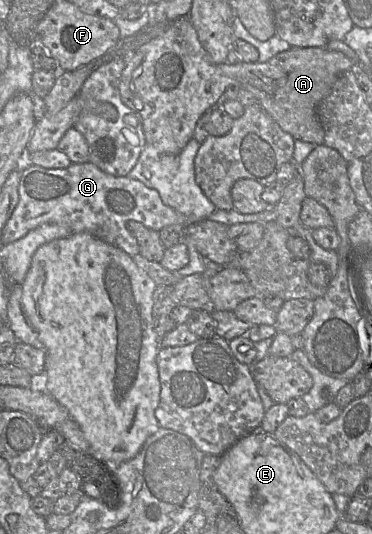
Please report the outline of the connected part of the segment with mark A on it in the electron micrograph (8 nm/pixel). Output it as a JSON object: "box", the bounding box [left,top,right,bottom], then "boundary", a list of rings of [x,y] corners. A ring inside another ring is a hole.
{"box":[119,17,353,155],"boundary":[[[189,17],[174,20],[159,36],[140,46],[122,71],[119,91],[122,102],[141,117],[145,139],[159,154],[178,155],[193,138],[199,118],[208,109],[216,106],[229,86],[250,91],[258,104],[275,120],[280,128],[295,140],[322,145],[324,130],[316,115],[316,106],[326,98],[337,78],[351,70],[353,63],[343,53],[326,47],[291,47],[280,52],[264,63],[215,64],[201,45],[198,34]],[[139,97],[143,108],[136,110],[134,100]]]}

